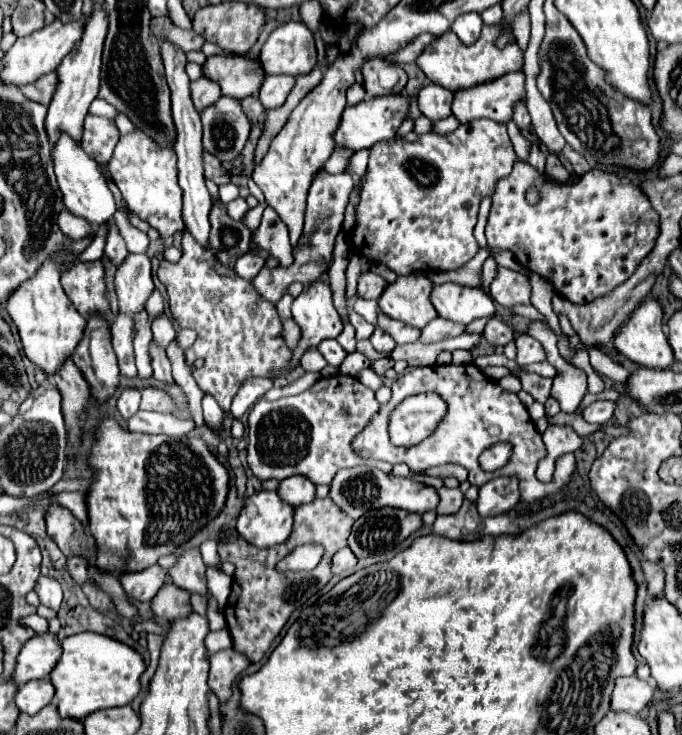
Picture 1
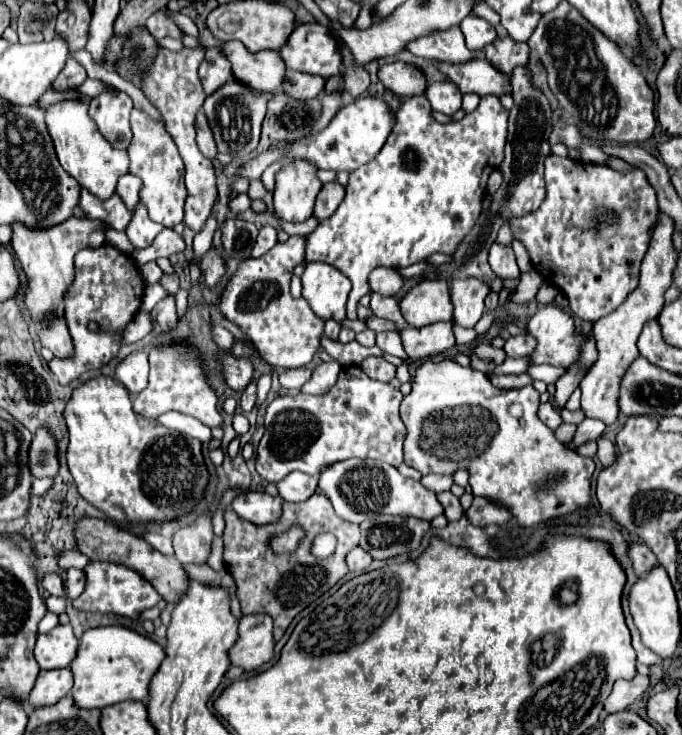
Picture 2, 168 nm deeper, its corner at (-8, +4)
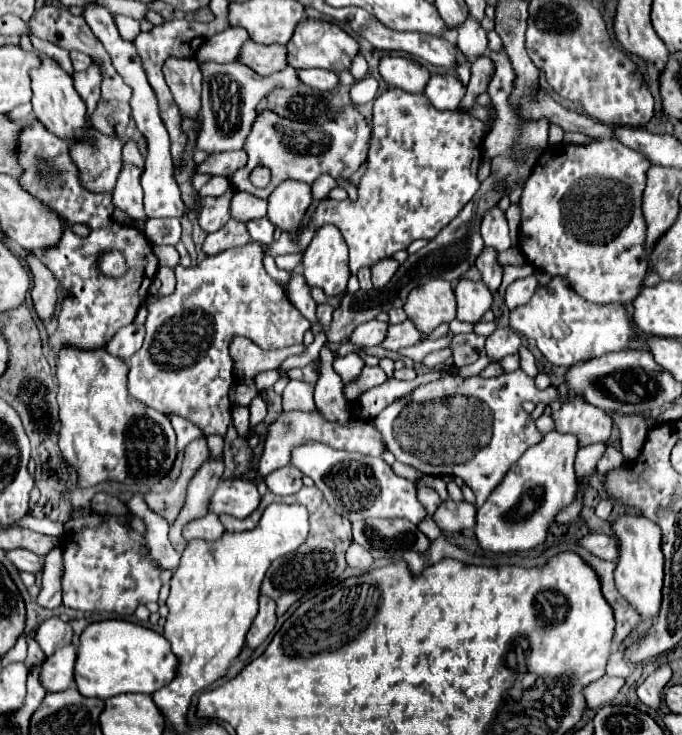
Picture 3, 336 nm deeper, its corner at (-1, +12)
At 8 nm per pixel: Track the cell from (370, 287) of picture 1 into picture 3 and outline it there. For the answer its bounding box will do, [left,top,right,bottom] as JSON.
[371,258,399,288]

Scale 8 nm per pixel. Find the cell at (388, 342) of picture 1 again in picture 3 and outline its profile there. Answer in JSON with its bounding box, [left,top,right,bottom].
[351,320,387,346]

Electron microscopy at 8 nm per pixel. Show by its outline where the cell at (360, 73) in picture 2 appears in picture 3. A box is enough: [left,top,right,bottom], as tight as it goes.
[349,54,367,80]

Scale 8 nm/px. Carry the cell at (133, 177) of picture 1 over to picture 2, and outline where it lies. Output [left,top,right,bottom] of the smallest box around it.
[128,110,186,228]

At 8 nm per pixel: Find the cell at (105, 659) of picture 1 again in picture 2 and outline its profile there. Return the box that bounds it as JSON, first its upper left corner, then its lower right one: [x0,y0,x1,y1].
[72,626,164,708]

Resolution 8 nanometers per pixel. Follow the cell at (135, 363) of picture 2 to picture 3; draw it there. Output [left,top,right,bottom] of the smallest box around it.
[107,324,145,360]

